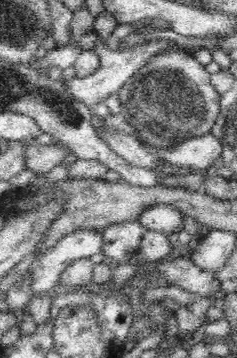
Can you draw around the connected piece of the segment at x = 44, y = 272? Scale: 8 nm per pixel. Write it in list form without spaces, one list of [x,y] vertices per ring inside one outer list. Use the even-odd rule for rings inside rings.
[[[92,228],[76,230],[62,237],[52,248],[35,262],[30,264],[28,271],[34,275],[32,293],[49,292],[62,276],[64,269],[74,260],[94,256],[102,252],[104,230],[99,232]]]

